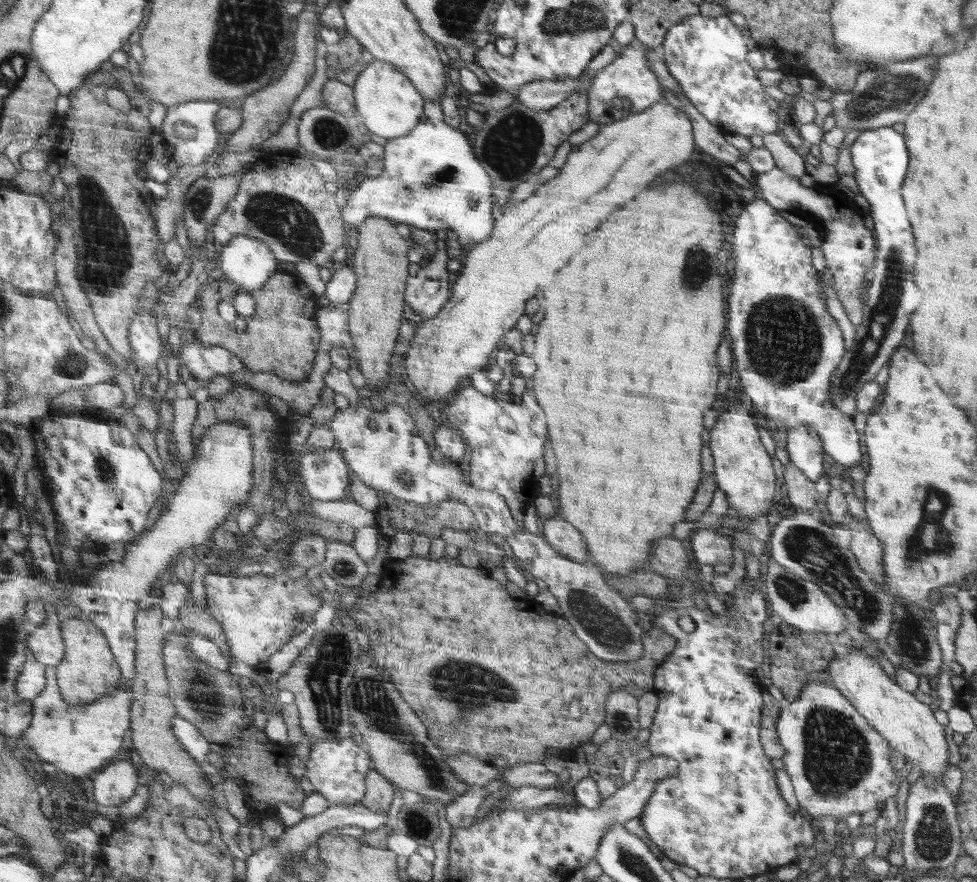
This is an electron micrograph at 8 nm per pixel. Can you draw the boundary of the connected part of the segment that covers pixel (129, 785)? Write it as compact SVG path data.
M118 761L95 774L95 798L104 806L121 807L136 796L141 774L132 761Z

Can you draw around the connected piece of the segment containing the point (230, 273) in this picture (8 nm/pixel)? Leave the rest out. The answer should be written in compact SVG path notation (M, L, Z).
M236 235L220 247L218 275L246 291L253 291L277 272L279 262L274 257L261 240Z

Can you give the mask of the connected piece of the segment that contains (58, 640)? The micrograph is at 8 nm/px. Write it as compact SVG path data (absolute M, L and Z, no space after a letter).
M42 601L47 619L45 623L33 629L30 636L30 648L37 660L49 666L57 667L67 655L67 644L61 628L60 616L52 604Z

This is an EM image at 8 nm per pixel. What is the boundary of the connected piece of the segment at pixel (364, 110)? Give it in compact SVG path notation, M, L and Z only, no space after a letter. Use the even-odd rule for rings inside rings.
M375 59L358 75L353 87L353 97L357 112L362 116L370 136L378 134L384 138L398 138L408 135L422 116L419 89L399 68L382 60Z

